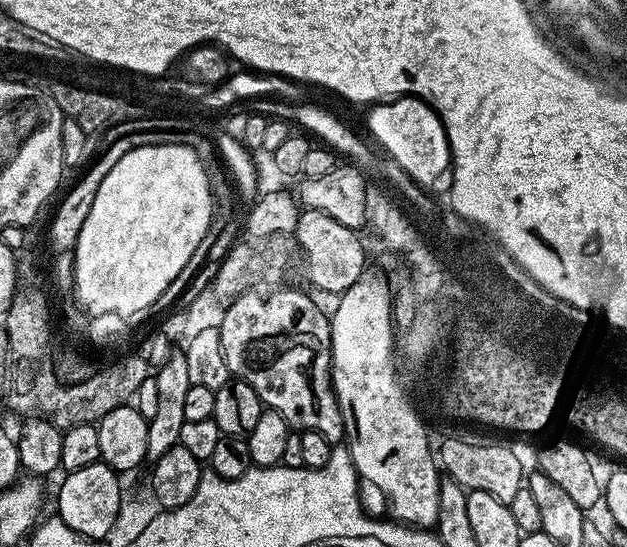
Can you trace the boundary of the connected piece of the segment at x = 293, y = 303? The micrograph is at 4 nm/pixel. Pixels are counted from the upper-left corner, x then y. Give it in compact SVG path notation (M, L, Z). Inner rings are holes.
M278 290L275 294L270 294L267 298L261 298L261 293L247 292L241 298L233 299L229 303L230 306L226 310L226 315L223 316L222 322L218 326L219 339L222 342L224 360L230 369L231 375L237 381L247 382L254 389L256 396L260 396L263 407L280 412L280 416L284 416L286 425L293 428L295 431L314 431L320 436L326 438L331 444L341 443L343 441L346 429L344 428L344 420L342 413L338 407L338 401L334 395L334 383L330 381L330 320L327 311L322 311L312 299L306 294L301 294L298 290Z

